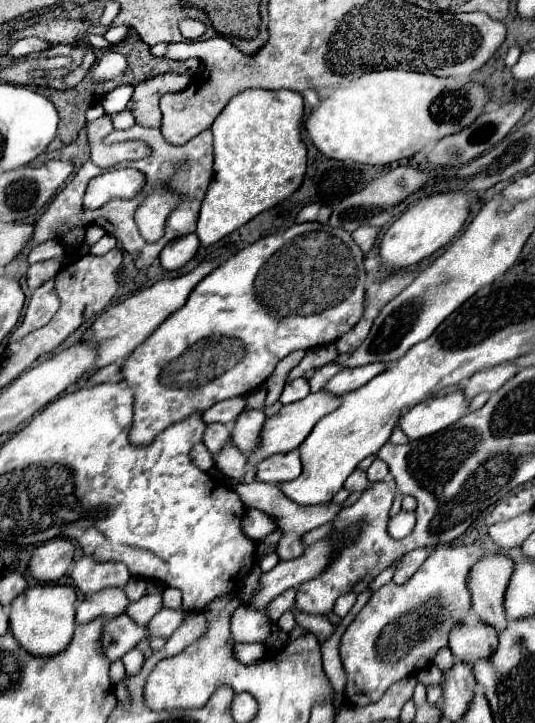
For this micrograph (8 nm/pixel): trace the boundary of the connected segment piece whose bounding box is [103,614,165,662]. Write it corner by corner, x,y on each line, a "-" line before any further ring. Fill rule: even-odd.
121,614
113,618
111,622
107,622
105,626
105,638
103,638
105,654
111,662
121,660
123,654
127,654
131,648
135,648
145,638
153,650
161,650
165,644
165,638
153,636
145,626
139,626
127,614

